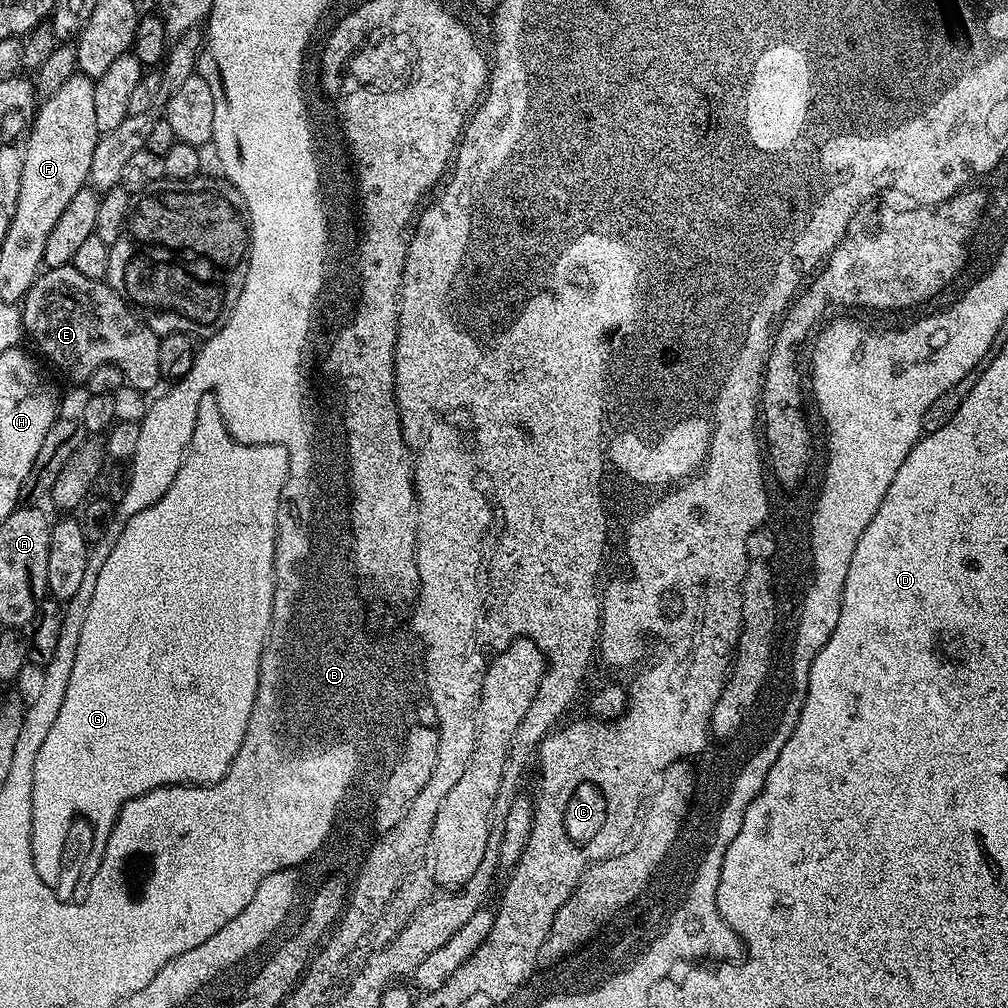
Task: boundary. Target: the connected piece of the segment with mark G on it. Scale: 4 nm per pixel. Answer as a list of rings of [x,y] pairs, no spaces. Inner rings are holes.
[[[205,394],[198,402],[198,414],[194,418],[194,434],[190,434],[184,461],[170,482],[170,490],[154,502],[142,514],[134,514],[120,529],[118,538],[112,542],[106,562],[94,585],[94,598],[86,610],[86,622],[82,622],[82,634],[78,638],[78,654],[74,654],[74,670],[70,670],[70,686],[66,686],[66,698],[62,698],[62,710],[54,718],[54,726],[46,733],[38,758],[34,762],[34,794],[32,795],[32,832],[54,832],[58,840],[70,838],[68,822],[80,812],[80,888],[87,892],[94,874],[98,874],[107,840],[119,812],[126,804],[126,794],[134,794],[134,799],[153,792],[155,788],[167,788],[174,784],[214,785],[230,770],[242,738],[246,736],[246,726],[254,710],[255,694],[258,692],[259,664],[264,650],[264,639],[268,623],[274,615],[272,603],[276,589],[274,574],[274,554],[276,553],[276,523],[280,491],[290,479],[290,453],[280,444],[239,444],[228,433],[224,425],[225,413],[215,395]],[[126,778],[130,784],[126,792],[120,790],[118,782]]]

